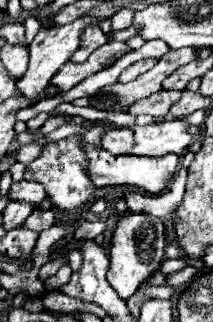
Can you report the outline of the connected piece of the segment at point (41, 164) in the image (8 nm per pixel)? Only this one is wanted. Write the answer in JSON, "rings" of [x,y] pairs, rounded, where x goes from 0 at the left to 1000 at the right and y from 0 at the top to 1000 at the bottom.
{"rings":[[[441,385],[441,391],[432,391],[404,416],[385,416],[385,422],[329,422],[329,429],[300,429],[300,435],[282,435],[282,441],[225,447],[225,453],[197,466],[197,478],[188,478],[150,509],[122,516],[131,540],[113,540],[113,553],[197,571],[197,578],[216,584],[235,621],[244,621],[282,652],[300,652],[300,658],[319,658],[319,665],[376,658],[376,652],[404,640],[404,627],[423,627],[423,621],[441,615],[441,590],[451,590],[451,584],[441,584],[441,571],[423,565],[423,553],[413,553],[413,540],[404,540],[413,503],[404,503],[394,466],[376,466],[366,447],[376,447],[376,441],[413,441],[413,447],[469,460],[469,422],[479,422],[498,404],[507,404],[507,398]]]}

